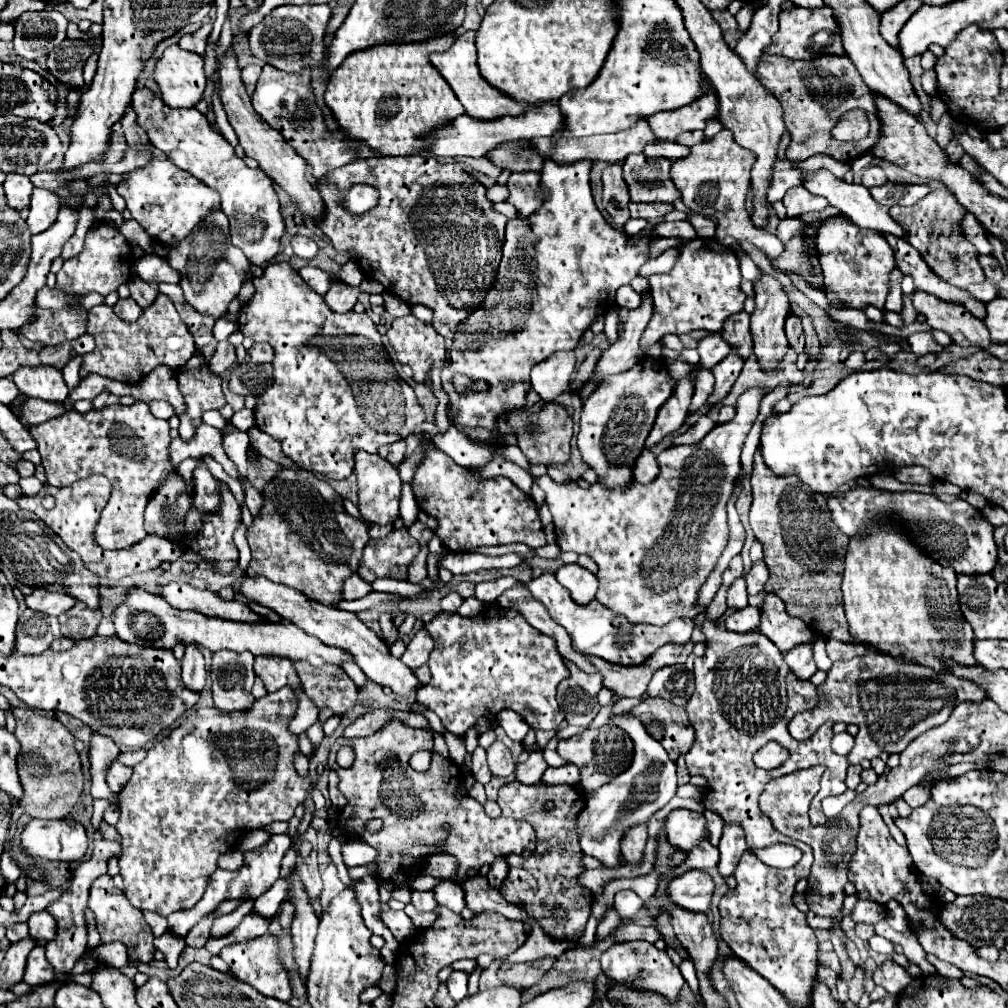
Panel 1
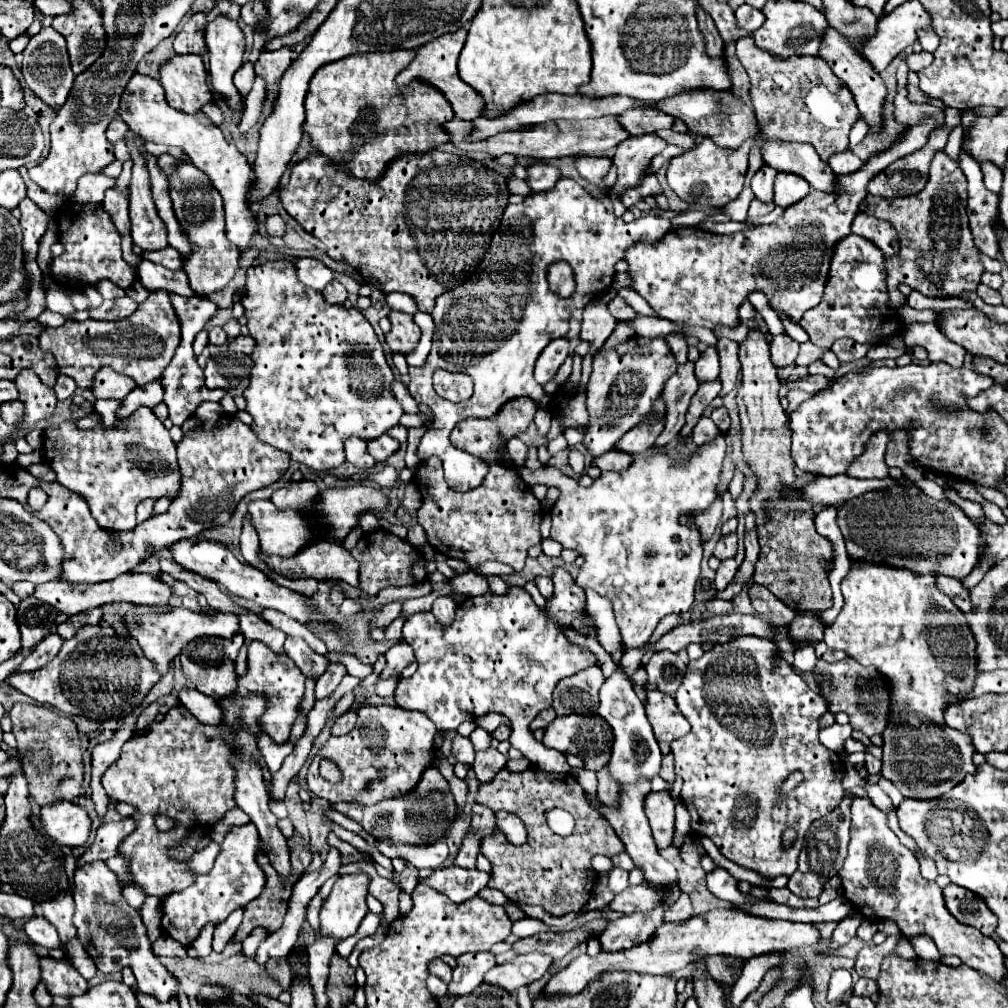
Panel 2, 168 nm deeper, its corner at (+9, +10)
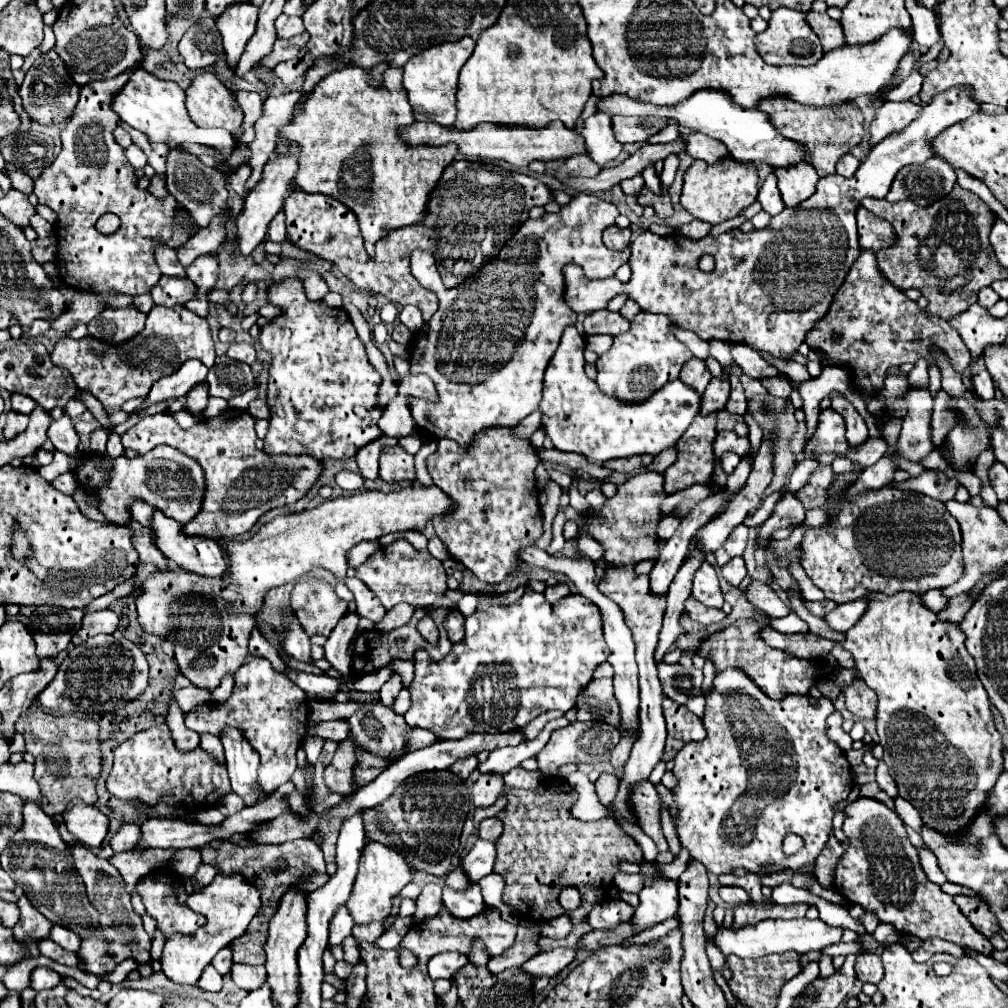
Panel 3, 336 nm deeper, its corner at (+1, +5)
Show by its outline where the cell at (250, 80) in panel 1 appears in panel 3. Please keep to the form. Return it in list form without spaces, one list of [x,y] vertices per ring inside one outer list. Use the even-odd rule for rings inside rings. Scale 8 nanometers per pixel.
[[[238,91],[236,101],[240,103],[244,111],[244,135],[240,137],[242,143],[250,143],[254,139],[254,123],[262,115],[262,97],[258,93],[248,93],[248,91]]]

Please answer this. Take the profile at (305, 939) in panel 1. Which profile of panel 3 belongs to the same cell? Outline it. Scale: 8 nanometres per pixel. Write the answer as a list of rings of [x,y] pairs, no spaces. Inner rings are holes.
[[[224,731],[220,737],[226,751],[226,767],[232,783],[232,791],[238,793],[246,805],[256,803],[256,773],[260,757],[252,751],[252,745],[240,735],[240,731]]]

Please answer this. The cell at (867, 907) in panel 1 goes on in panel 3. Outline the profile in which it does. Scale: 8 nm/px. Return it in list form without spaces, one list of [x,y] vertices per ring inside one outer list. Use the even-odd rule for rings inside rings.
[[[721,886],[720,897],[722,897],[724,903],[728,903],[728,905],[732,905],[732,907],[744,905],[744,903],[750,899],[748,893],[746,893],[742,887],[737,886]]]

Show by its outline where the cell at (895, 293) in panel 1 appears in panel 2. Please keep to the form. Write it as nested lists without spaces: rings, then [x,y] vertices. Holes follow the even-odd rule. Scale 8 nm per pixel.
[[[938,150],[930,164],[928,182],[922,192],[906,198],[882,198],[868,194],[860,204],[860,210],[880,220],[890,222],[900,236],[898,262],[886,262],[886,282],[892,302],[892,288],[900,282],[922,292],[924,296],[956,296],[966,290],[976,290],[982,266],[978,262],[978,248],[972,242],[966,218],[966,178],[956,160],[944,150]],[[946,254],[950,264],[946,266]]]

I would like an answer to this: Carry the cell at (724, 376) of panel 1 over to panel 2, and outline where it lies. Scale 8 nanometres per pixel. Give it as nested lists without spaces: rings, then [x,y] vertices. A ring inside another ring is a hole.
[[[718,378],[714,382],[700,382],[698,392],[690,400],[690,406],[688,406],[688,412],[686,412],[686,424],[682,428],[682,434],[690,434],[692,426],[698,422],[704,408],[720,394],[720,390],[722,390],[722,382]]]

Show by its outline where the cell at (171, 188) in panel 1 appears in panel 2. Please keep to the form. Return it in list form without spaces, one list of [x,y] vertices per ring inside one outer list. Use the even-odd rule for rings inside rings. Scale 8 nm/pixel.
[[[162,154],[162,156],[158,156],[158,168],[168,176],[168,180],[178,172],[178,168],[182,166],[182,164],[186,164],[186,160],[182,160],[182,158],[176,158],[176,156],[172,156],[172,154]]]

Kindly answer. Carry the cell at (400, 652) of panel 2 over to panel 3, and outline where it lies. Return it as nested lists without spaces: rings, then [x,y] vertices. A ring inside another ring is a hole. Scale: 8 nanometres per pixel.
[[[394,675],[394,677],[392,677],[388,683],[384,683],[384,687],[380,689],[380,701],[382,701],[384,705],[392,707],[392,705],[394,705],[394,699],[396,699],[398,693],[400,693],[400,689],[402,689],[402,681],[400,681],[398,675]]]

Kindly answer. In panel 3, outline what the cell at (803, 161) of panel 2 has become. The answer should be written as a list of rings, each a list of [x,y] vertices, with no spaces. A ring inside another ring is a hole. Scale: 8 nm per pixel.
[[[696,91],[688,99],[676,103],[676,105],[666,105],[666,107],[628,99],[626,95],[612,95],[612,97],[602,97],[598,101],[598,109],[606,111],[608,115],[640,115],[640,117],[656,115],[662,119],[672,117],[684,127],[690,127],[690,129],[700,131],[704,135],[710,135],[712,139],[720,139],[728,147],[732,159],[738,163],[764,161],[772,167],[786,167],[790,163],[804,161],[804,151],[800,151],[800,147],[796,147],[796,143],[792,143],[790,139],[782,137],[772,127],[768,115],[764,115],[764,111],[740,107],[738,103],[728,99],[728,95],[724,95],[722,91]]]

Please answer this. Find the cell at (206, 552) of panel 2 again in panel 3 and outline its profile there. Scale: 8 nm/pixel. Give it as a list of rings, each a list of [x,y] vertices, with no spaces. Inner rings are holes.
[[[154,509],[154,515],[152,515],[152,521],[150,521],[150,529],[156,533],[156,547],[164,553],[164,557],[168,561],[172,561],[174,565],[178,567],[184,567],[188,571],[194,571],[198,575],[204,575],[204,577],[216,577],[216,575],[222,575],[226,569],[228,569],[228,563],[226,563],[226,557],[224,557],[224,551],[220,549],[220,545],[208,537],[192,537],[192,535],[186,535],[180,527],[180,523],[168,519],[162,511]]]

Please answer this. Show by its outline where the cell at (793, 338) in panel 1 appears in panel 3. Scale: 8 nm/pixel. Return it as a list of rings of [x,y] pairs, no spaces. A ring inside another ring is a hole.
[[[772,377],[772,379],[764,379],[764,389],[772,395],[772,397],[780,397],[780,399],[788,399],[792,393],[792,387],[788,383],[786,377]]]

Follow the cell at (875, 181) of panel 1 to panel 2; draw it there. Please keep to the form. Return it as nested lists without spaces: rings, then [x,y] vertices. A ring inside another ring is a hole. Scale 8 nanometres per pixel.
[[[844,152],[844,154],[834,154],[830,160],[828,160],[828,164],[832,166],[832,170],[836,170],[836,174],[840,174],[840,176],[846,176],[846,174],[852,174],[852,172],[856,172],[856,170],[860,170],[862,166],[864,166],[864,162],[858,158],[858,156],[854,156],[852,152]]]

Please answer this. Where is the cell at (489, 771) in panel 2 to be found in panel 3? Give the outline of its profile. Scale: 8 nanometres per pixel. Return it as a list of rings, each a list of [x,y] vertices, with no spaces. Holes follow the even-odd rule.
[[[480,775],[472,785],[472,799],[476,807],[490,807],[502,791],[502,775]]]

